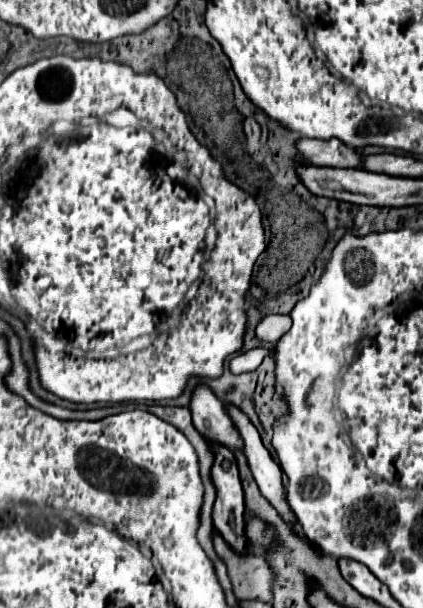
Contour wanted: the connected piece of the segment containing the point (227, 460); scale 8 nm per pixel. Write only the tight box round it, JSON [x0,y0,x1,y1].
[210,442,246,552]

